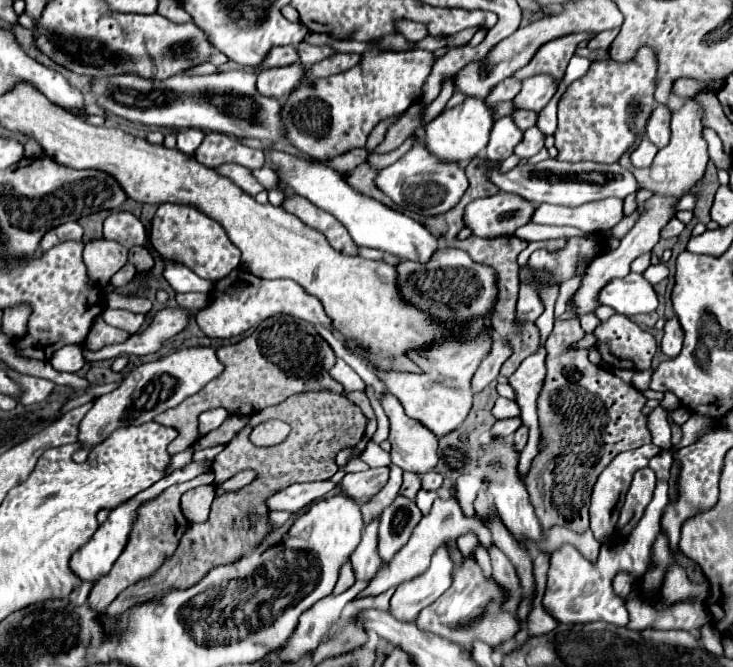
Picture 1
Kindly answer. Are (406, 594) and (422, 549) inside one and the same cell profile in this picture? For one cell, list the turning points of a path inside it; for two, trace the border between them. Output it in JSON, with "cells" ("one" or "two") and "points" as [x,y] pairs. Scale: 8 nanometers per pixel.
{"cells":"two","points":[[396,588],[401,583],[410,581],[417,577],[417,575],[424,573],[429,568],[433,553],[439,547],[446,544]]}

